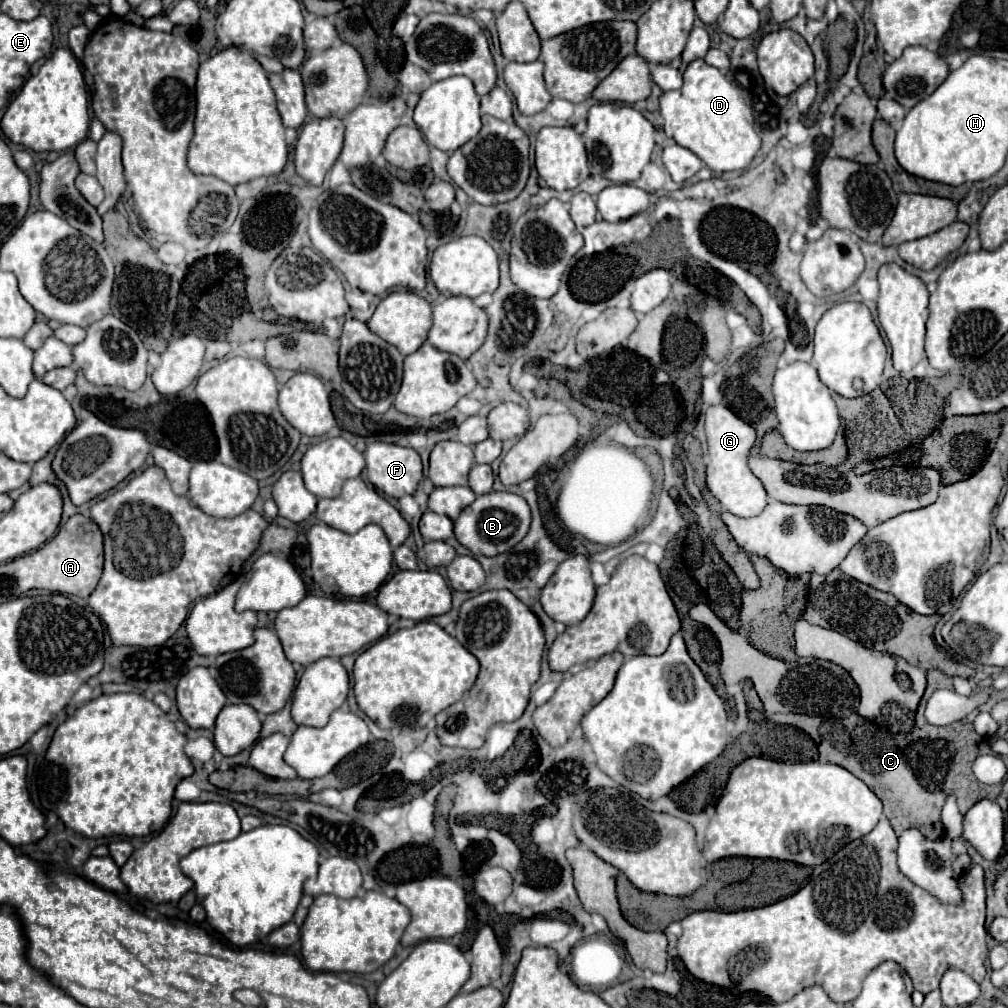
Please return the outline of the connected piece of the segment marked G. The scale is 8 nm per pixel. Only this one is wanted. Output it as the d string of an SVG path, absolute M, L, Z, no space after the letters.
M714 405L706 411L704 431L708 439L708 465L706 465L708 491L720 501L722 509L730 511L736 517L760 515L768 503L768 495L762 483L758 483L758 477L748 467L748 453L756 441L756 431L748 423L738 419L724 405Z

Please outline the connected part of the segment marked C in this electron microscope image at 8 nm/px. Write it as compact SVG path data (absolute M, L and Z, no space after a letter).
M938 669L928 671L928 687L918 705L916 727L910 733L886 733L886 729L880 729L868 719L862 719L858 713L852 713L844 719L774 713L768 715L768 719L778 725L792 725L806 731L818 745L820 763L840 765L862 779L884 803L884 815L896 833L904 831L906 827L914 827L920 829L928 839L940 839L944 833L940 811L946 795L956 795L960 811L968 811L984 797L996 799L1002 789L1002 785L982 785L972 773L972 763L982 753L984 737L976 735L972 727L930 727L930 723L924 719L926 699L938 687L952 687L950 681L952 679Z

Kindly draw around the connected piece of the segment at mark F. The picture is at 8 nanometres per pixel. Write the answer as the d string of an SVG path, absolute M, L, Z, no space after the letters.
M372 443L364 451L368 481L388 497L412 495L422 481L420 455L414 449L390 443Z

